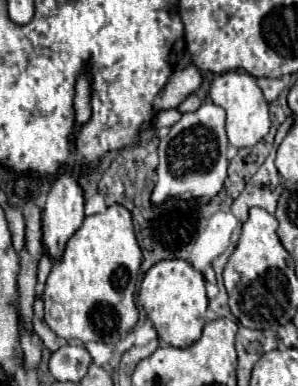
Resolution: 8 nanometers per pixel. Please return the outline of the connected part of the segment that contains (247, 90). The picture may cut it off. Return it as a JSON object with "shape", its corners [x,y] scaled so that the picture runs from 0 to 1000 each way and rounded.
{"shape":[[[768,184],[748,194],[728,194],[721,210],[708,215],[701,231],[701,251],[721,272],[748,277],[762,293],[762,355],[768,370],[795,386],[822,386],[822,381],[849,381],[862,376],[896,345],[903,345],[903,282],[896,282],[896,262],[883,256],[883,241],[862,220],[862,205],[836,189],[809,189],[809,184]]]}

